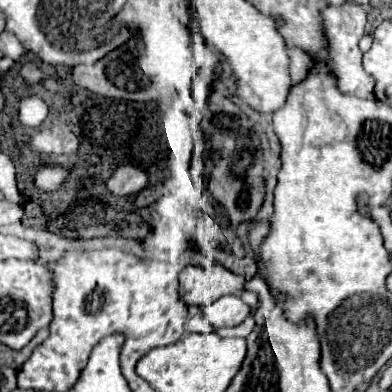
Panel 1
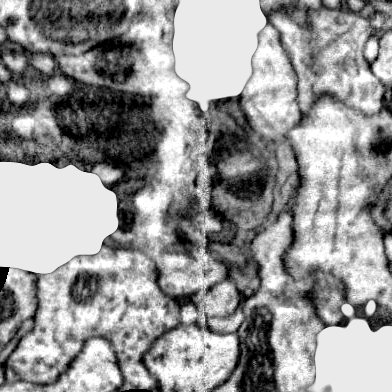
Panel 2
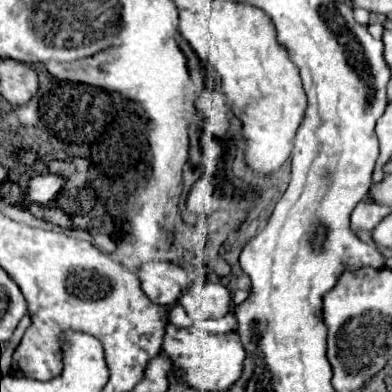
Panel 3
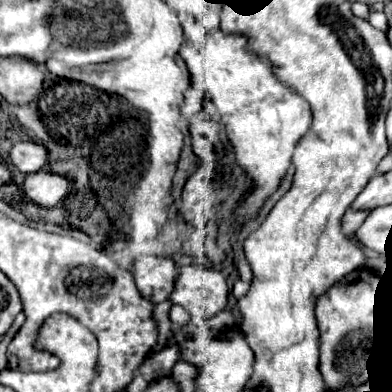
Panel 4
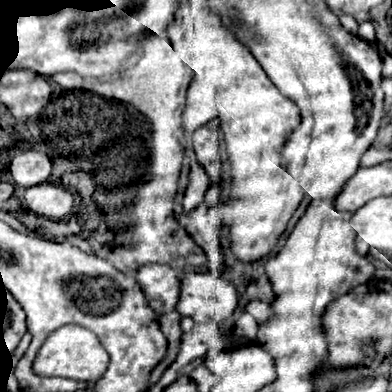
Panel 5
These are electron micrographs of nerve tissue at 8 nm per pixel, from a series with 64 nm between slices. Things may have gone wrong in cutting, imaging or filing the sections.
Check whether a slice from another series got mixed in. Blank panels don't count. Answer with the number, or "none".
none

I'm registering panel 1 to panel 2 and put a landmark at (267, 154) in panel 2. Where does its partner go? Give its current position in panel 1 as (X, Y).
(253, 135)

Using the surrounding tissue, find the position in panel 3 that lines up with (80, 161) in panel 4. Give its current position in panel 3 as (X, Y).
(78, 162)

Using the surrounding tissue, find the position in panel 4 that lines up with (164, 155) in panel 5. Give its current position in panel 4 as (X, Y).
(156, 143)

